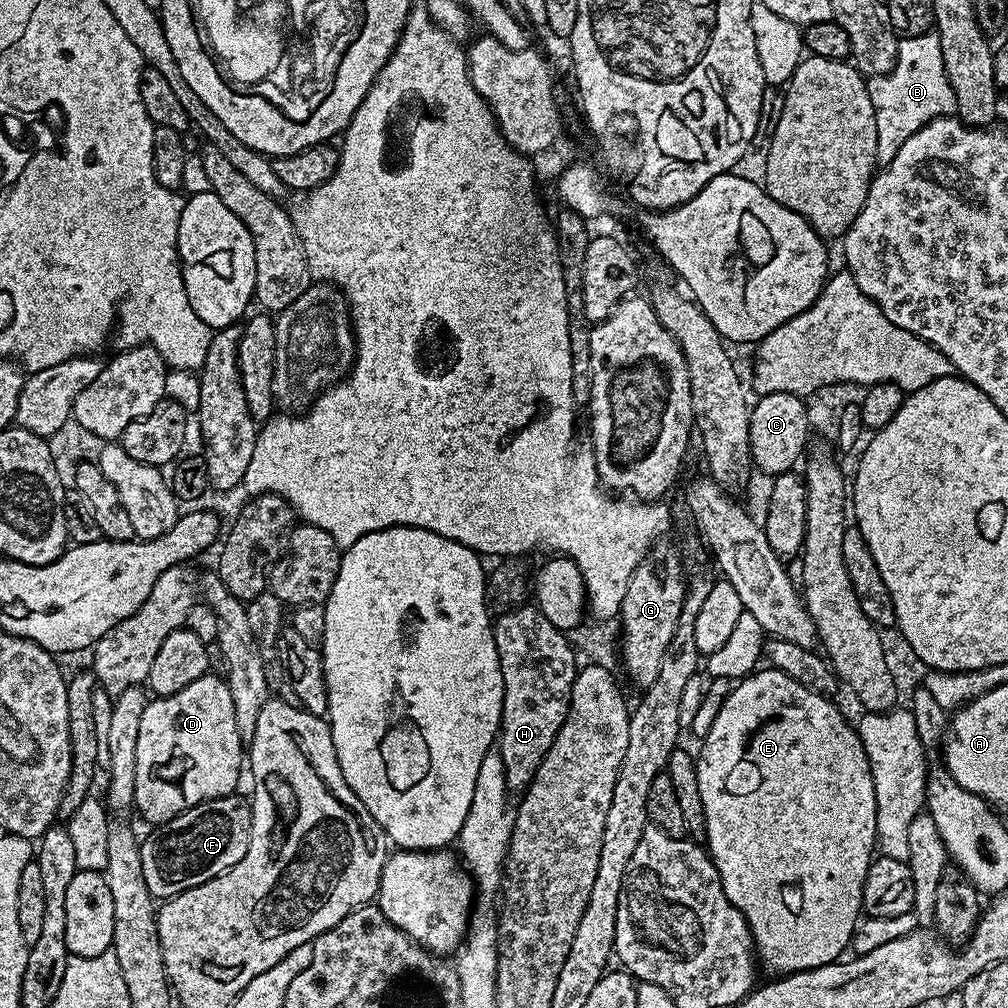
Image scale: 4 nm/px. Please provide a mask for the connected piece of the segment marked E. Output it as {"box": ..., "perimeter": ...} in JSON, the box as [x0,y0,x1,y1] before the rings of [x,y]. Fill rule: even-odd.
{"box":[696,670,877,974],"perimeter":[[[757,670],[751,676],[744,677],[729,691],[728,696],[722,702],[722,706],[718,710],[718,718],[714,718],[714,726],[710,726],[710,730],[702,737],[704,744],[698,751],[696,756],[696,769],[698,770],[698,791],[702,793],[702,810],[706,814],[706,851],[711,856],[714,866],[718,870],[718,874],[722,878],[722,890],[726,894],[726,898],[730,898],[730,902],[737,910],[742,913],[744,920],[748,923],[748,929],[752,935],[752,943],[754,945],[755,955],[758,957],[759,963],[764,964],[772,971],[772,974],[787,974],[789,972],[805,972],[806,970],[814,970],[818,966],[826,966],[827,964],[835,964],[845,955],[848,944],[853,943],[856,935],[856,926],[861,923],[862,909],[864,907],[864,899],[862,898],[862,890],[866,882],[866,874],[868,868],[872,865],[874,853],[877,851],[876,832],[875,832],[875,788],[874,778],[871,777],[870,762],[867,761],[866,750],[863,749],[857,729],[852,724],[848,725],[848,720],[831,704],[832,700],[827,695],[815,692],[806,685],[800,685],[794,678],[788,677],[787,674],[777,670]]]}

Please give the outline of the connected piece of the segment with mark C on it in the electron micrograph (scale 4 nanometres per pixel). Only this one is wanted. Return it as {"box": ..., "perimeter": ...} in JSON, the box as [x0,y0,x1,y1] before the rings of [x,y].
{"box":[748,392,809,478],"perimeter":[[[775,392],[759,397],[751,405],[748,414],[748,437],[753,465],[759,471],[761,468],[768,478],[793,471],[804,452],[804,447],[808,444],[808,420],[809,405],[799,396]]]}

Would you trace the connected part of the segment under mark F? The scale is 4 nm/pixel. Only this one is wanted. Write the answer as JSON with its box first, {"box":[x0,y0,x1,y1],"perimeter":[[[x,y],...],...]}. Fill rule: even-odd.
{"box":[140,794,251,902],"perimeter":[[[233,794],[202,802],[179,812],[170,822],[153,827],[149,831],[152,833],[140,840],[142,878],[146,878],[149,894],[160,902],[171,900],[238,866],[246,858],[246,846],[250,846],[251,825],[251,803],[240,794]]]}

